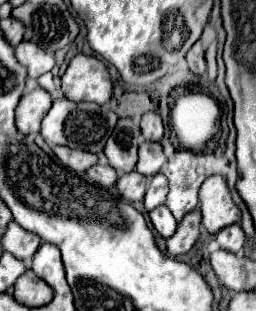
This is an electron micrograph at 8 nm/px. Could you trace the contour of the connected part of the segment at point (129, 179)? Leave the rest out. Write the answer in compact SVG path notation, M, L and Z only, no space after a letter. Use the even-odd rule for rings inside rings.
M139 172L123 174L123 176L117 180L117 190L119 190L119 194L121 194L125 200L129 200L129 202L139 202L139 200L143 200L145 190L147 190L147 178L141 176Z

